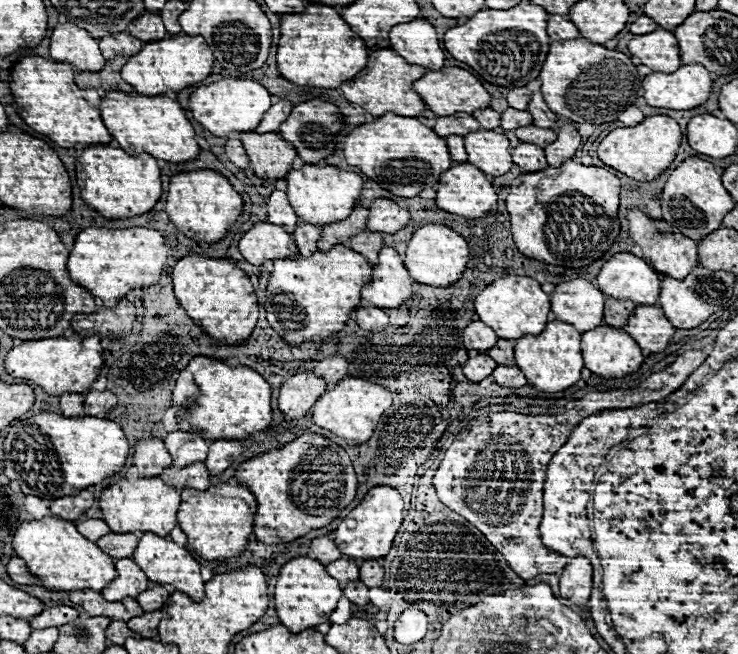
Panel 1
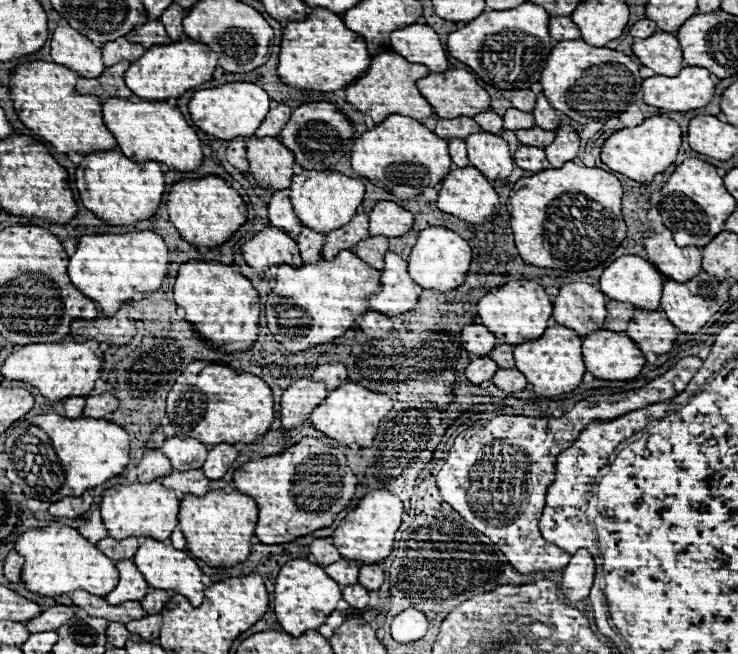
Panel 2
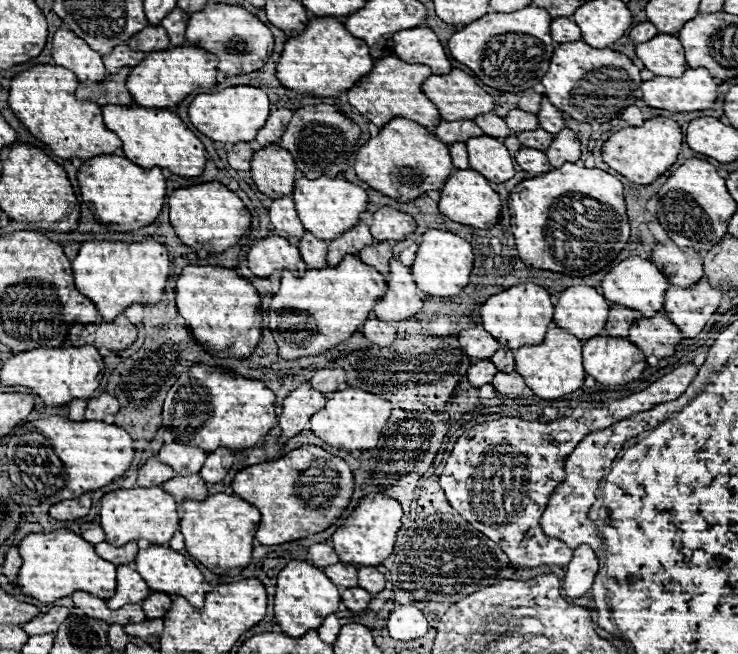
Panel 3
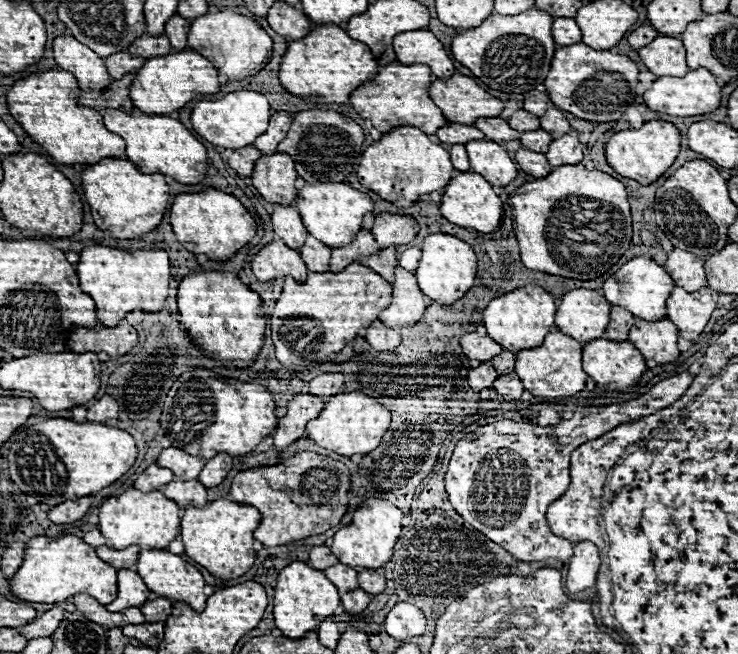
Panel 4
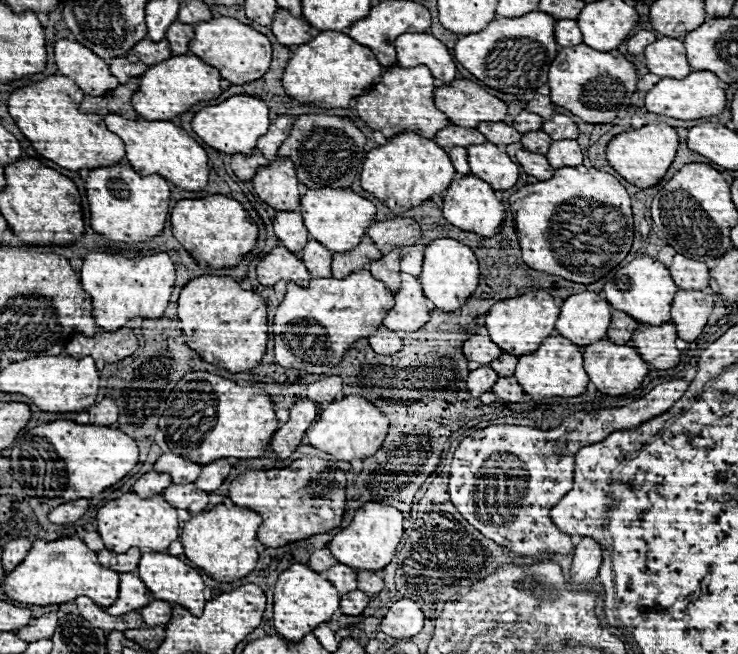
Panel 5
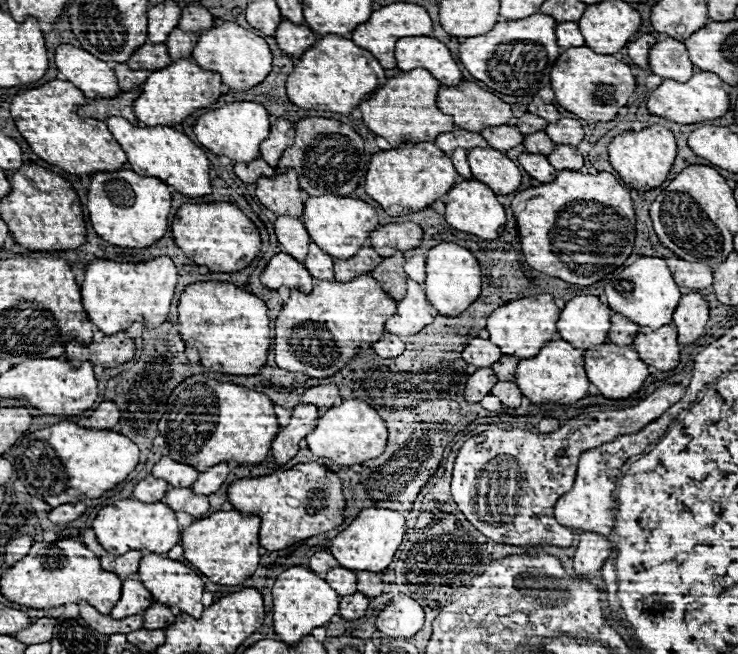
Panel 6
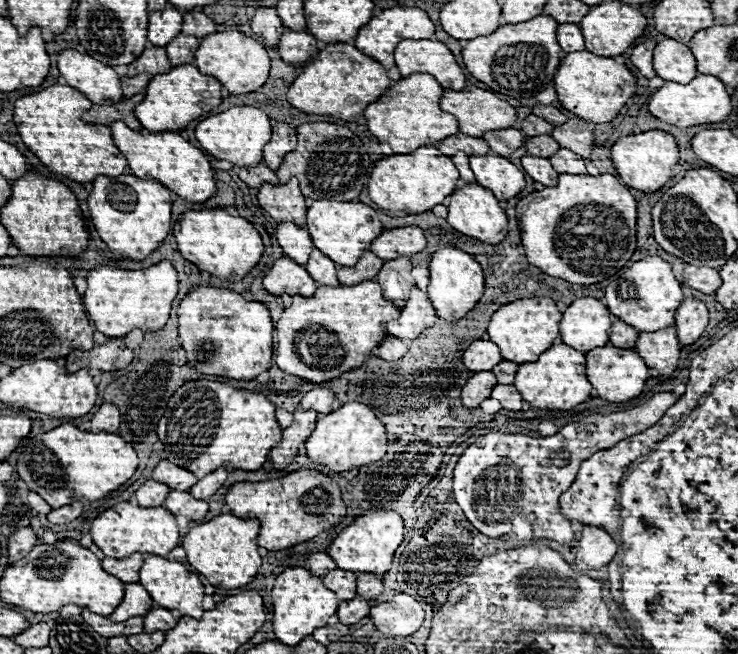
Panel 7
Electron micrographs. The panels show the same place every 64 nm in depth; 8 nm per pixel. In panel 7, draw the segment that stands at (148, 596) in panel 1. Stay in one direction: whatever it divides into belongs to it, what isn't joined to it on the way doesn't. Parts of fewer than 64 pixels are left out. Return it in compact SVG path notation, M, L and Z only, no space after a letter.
M152 608L146 616L144 616L144 630L146 632L156 632L156 630L170 630L174 628L176 618L172 616L172 612L166 612L166 608Z

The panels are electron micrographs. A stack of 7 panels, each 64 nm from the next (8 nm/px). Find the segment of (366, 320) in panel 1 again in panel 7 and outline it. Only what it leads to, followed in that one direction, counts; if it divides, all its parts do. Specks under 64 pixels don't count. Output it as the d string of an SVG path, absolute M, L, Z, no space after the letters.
M386 336L386 340L376 348L376 356L380 356L380 358L384 358L384 360L398 360L398 358L402 358L404 354L408 352L408 348L406 348L406 344L400 340L400 338L396 338L396 336Z

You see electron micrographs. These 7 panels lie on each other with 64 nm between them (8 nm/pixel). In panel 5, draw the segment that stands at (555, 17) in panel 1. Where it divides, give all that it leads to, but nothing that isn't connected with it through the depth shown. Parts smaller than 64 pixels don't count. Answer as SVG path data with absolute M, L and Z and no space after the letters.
M556 20L556 28L554 28L554 36L556 42L564 48L564 46L576 46L582 44L582 34L578 30L576 20Z

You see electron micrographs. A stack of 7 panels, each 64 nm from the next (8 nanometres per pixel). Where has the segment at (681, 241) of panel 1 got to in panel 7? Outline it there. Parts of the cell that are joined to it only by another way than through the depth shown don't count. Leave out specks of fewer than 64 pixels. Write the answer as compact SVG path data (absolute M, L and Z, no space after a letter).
M684 264L684 272L682 272L682 284L696 288L704 294L714 294L716 288L722 284L718 270L710 268L710 266L692 266L692 264Z

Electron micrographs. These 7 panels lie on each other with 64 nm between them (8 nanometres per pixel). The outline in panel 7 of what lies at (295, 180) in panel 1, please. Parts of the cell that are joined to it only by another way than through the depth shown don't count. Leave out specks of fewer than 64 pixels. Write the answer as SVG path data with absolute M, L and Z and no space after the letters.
M314 200L308 208L306 228L312 236L314 246L330 256L338 266L354 266L364 250L370 250L372 240L382 232L376 210L362 202L336 202L336 200Z

